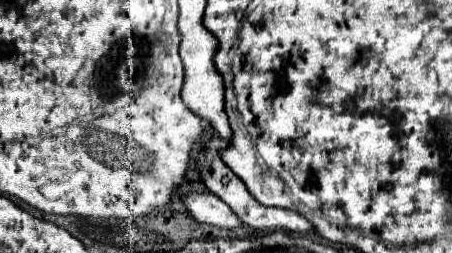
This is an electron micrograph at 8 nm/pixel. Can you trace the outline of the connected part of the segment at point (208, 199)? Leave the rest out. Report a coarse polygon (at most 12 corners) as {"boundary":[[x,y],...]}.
{"boundary":[[209,191],[185,193],[187,213],[199,223],[233,229],[237,215]]}

